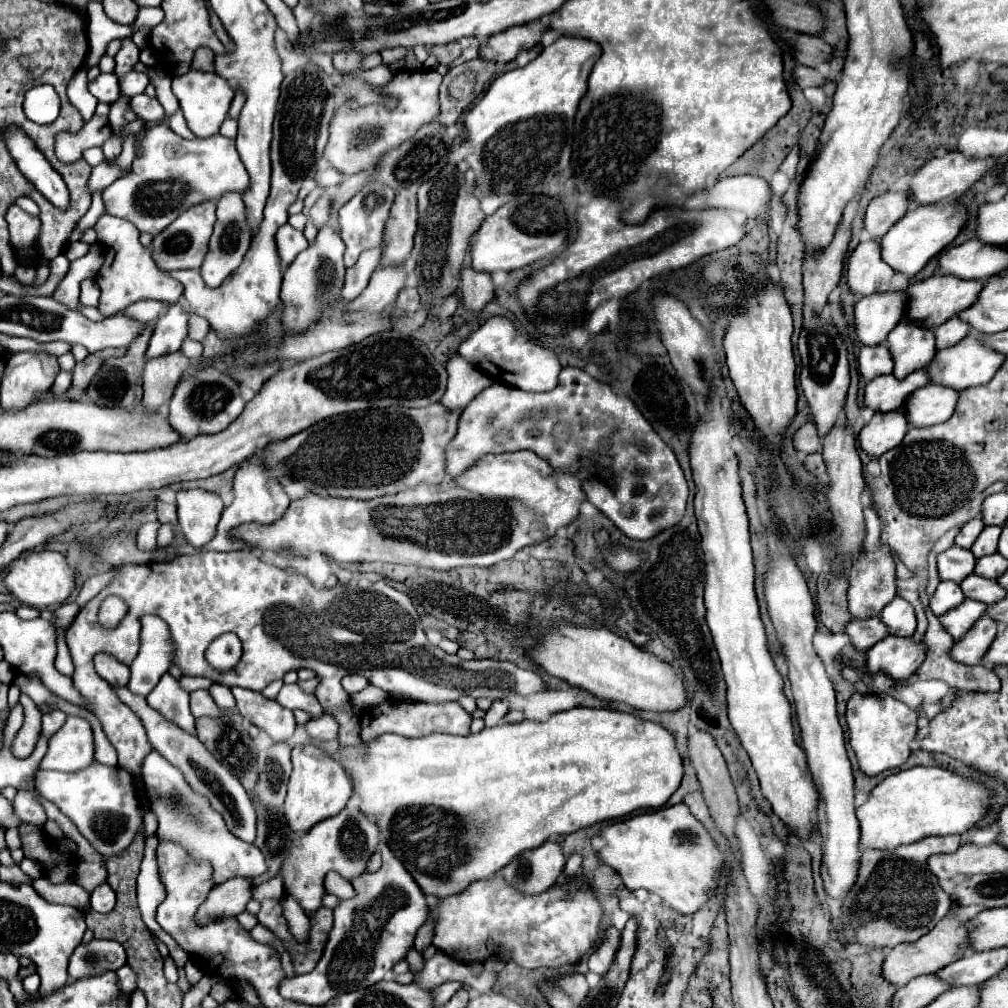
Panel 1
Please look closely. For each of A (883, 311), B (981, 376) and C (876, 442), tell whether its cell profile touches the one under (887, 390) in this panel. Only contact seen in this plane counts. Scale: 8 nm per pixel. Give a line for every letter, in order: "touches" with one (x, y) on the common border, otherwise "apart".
A: apart
B: touches (929, 374)
C: touches (888, 410)

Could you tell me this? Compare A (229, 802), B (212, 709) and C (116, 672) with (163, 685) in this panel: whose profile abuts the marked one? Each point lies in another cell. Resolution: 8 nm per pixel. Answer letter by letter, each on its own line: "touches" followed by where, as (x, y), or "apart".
A: touches (167, 718)
B: touches (190, 708)
C: apart

